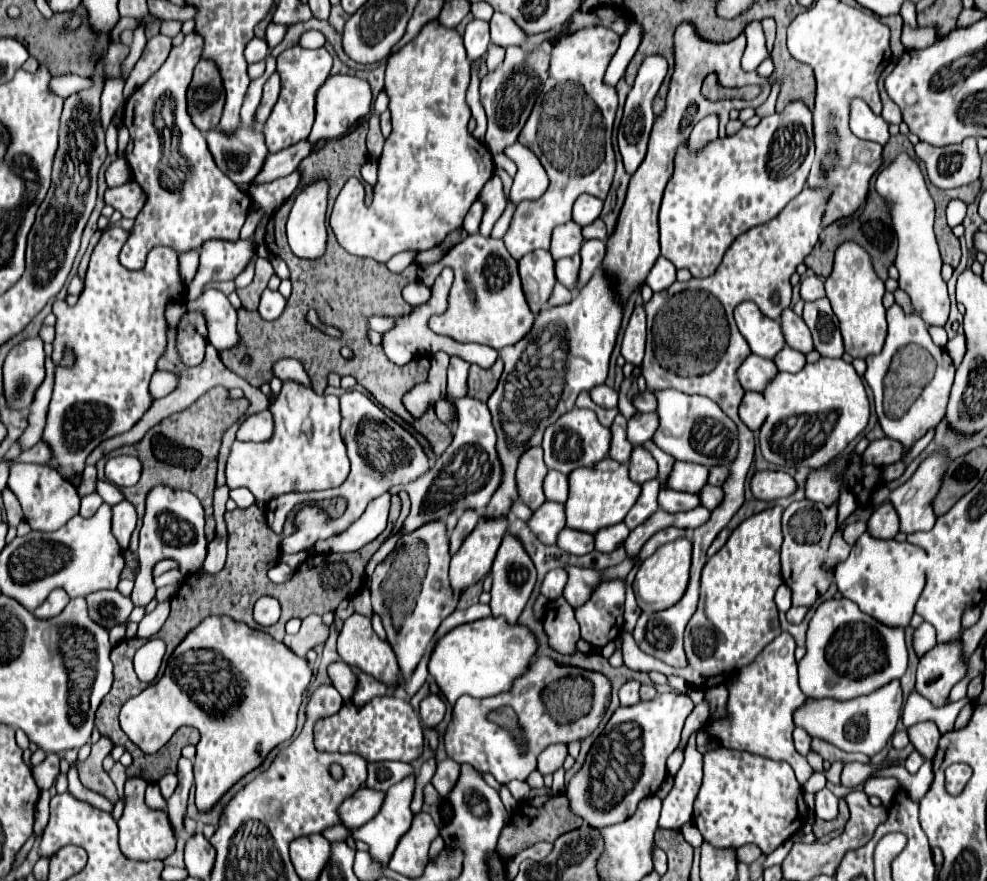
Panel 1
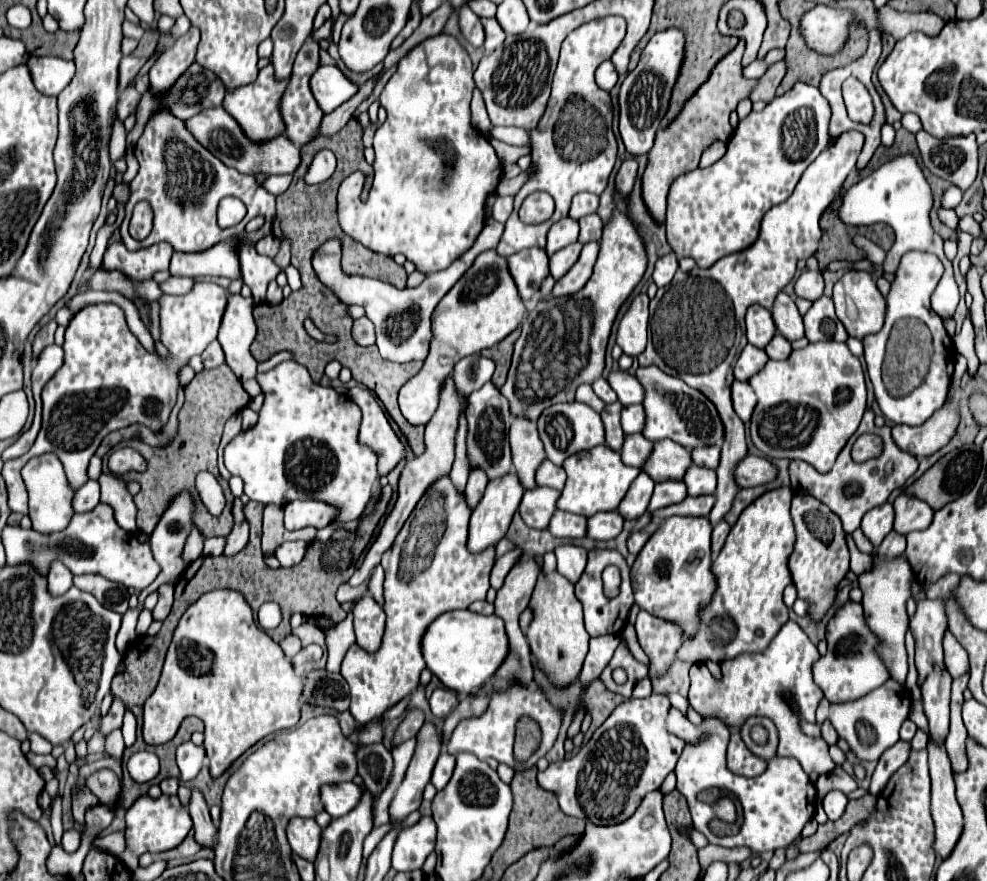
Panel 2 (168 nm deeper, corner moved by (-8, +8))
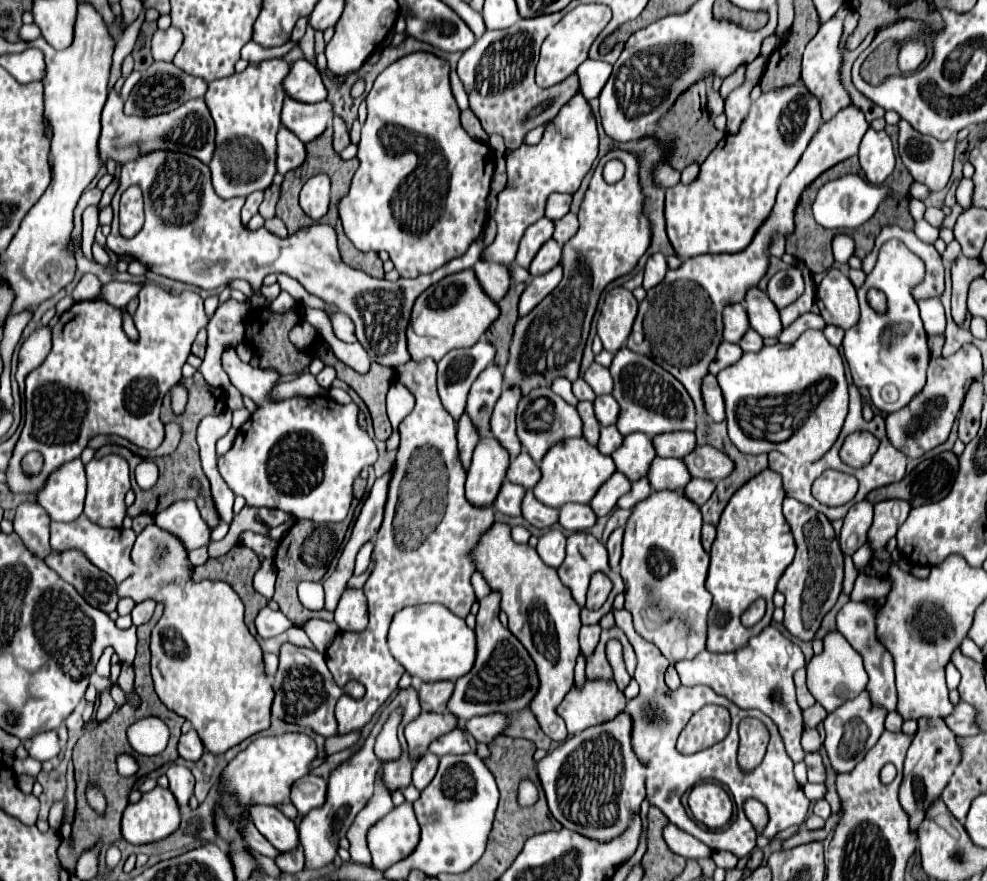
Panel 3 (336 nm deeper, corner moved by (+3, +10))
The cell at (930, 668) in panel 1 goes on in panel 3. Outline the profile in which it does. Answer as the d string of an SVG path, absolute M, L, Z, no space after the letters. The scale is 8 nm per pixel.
M920 718L918 720L918 732L908 748L908 756L904 760L904 778L900 784L900 806L910 818L910 830L918 832L918 826L922 824L926 810L930 804L934 804L942 790L948 786L948 780L952 778L954 770L958 768L962 760L962 750L956 742L956 736L944 728L944 722L940 718Z

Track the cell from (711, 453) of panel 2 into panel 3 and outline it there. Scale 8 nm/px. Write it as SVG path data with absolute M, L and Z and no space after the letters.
M692 432L658 434L656 438L652 438L652 442L658 456L672 456L672 458L684 458L686 452L692 452L692 448L696 448L696 436Z

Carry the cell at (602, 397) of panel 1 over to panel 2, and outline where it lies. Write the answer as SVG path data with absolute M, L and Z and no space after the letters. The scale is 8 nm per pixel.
M605 378L595 380L595 382L593 382L593 390L595 390L595 394L597 394L605 404L611 404L611 402L615 402L615 400L617 400L615 390L609 386L609 382L607 382Z

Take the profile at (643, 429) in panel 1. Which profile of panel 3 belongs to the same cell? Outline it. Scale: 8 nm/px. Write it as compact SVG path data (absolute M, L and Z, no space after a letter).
M610 394L596 396L596 400L594 400L592 404L594 404L596 420L600 420L600 426L604 426L604 424L614 424L614 422L616 422L618 406L616 406L616 400L614 400Z

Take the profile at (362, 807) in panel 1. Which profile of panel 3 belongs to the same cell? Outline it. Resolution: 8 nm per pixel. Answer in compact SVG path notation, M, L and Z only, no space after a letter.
M304 776L292 784L290 800L296 806L296 810L304 816L312 808L324 804L324 792L326 792L326 780L318 776Z

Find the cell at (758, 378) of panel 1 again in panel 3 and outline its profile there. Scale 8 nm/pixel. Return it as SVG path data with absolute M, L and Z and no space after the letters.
M720 342L718 352L716 352L716 360L710 366L710 374L720 372L720 368L734 364L734 360L738 360L742 356L742 350L738 348L738 344L730 344L730 342Z

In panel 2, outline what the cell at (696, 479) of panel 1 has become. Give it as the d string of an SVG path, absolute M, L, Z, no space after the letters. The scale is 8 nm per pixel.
M663 440L655 442L653 454L643 466L643 470L655 480L655 482L667 482L667 480L683 480L685 472L691 468L691 452L677 442Z

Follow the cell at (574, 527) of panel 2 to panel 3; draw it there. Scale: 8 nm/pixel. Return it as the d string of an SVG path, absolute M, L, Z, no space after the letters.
M528 490L522 498L522 516L536 528L550 528L556 524L556 516L558 510L550 508L542 502L538 502L532 494L532 490Z

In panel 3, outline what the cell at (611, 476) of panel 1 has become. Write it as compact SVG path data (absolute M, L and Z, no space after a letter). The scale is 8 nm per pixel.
M568 438L558 444L554 444L540 462L540 480L534 486L534 496L552 508L560 508L560 504L566 502L580 502L588 504L592 496L596 494L596 488L616 472L616 466L612 464L610 456L604 456L596 446L588 444L584 438Z

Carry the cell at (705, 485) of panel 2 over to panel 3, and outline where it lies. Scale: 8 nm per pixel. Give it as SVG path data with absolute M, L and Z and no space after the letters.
M654 458L646 476L652 490L678 490L690 482L688 470L678 458Z

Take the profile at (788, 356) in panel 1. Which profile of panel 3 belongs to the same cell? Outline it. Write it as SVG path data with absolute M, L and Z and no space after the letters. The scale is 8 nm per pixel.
M748 328L746 334L744 334L742 340L740 340L740 348L742 348L744 352L758 352L758 350L762 348L762 336L760 336L756 330Z

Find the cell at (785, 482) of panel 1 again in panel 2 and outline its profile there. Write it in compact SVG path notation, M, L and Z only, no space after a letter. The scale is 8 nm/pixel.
M747 456L743 458L743 462L739 462L739 470L735 470L735 480L741 488L755 488L773 482L777 474L777 466L771 464L767 458Z

